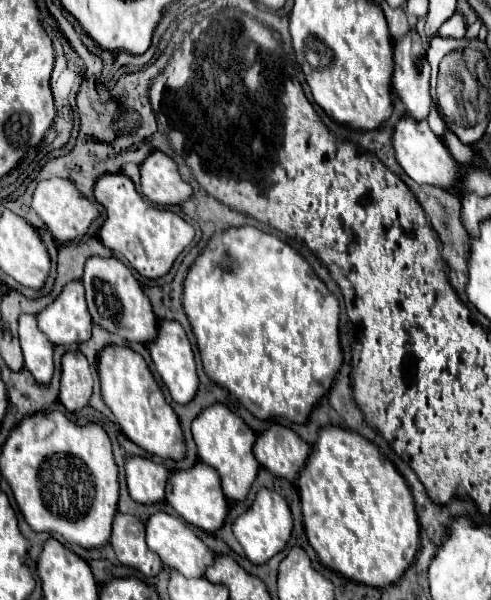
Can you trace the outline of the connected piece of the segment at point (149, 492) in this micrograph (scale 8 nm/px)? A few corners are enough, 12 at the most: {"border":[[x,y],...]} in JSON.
{"border":[[141,456],[125,462],[135,502],[161,502],[169,470]]}

